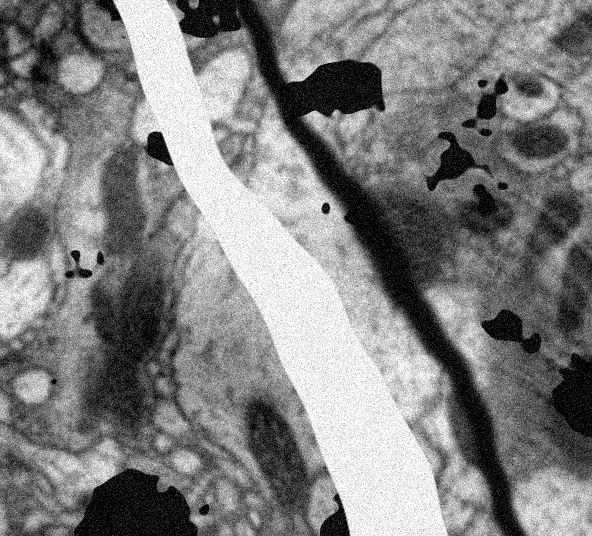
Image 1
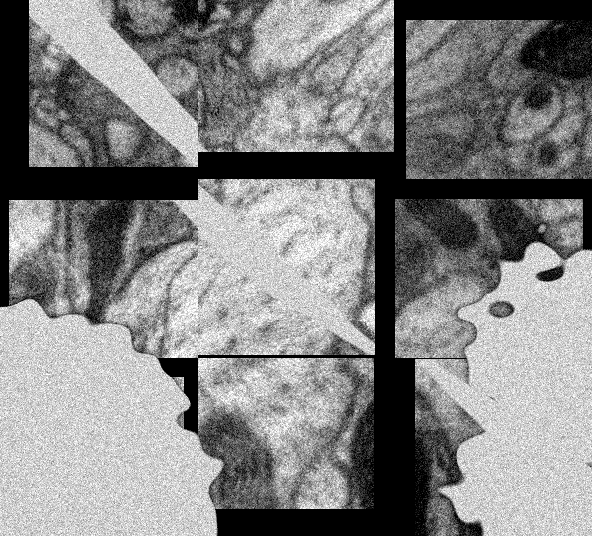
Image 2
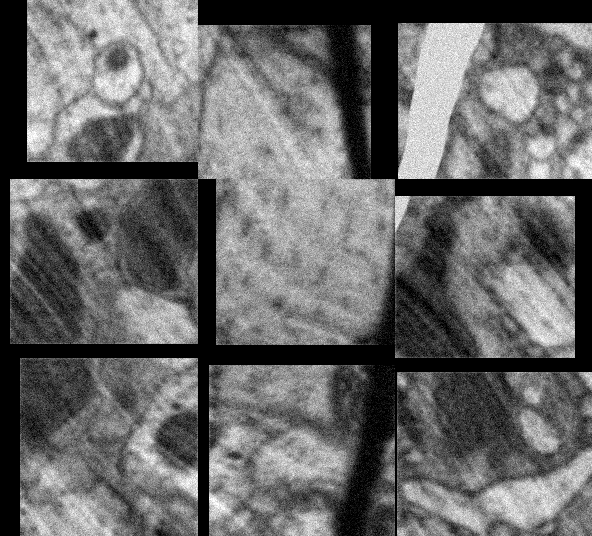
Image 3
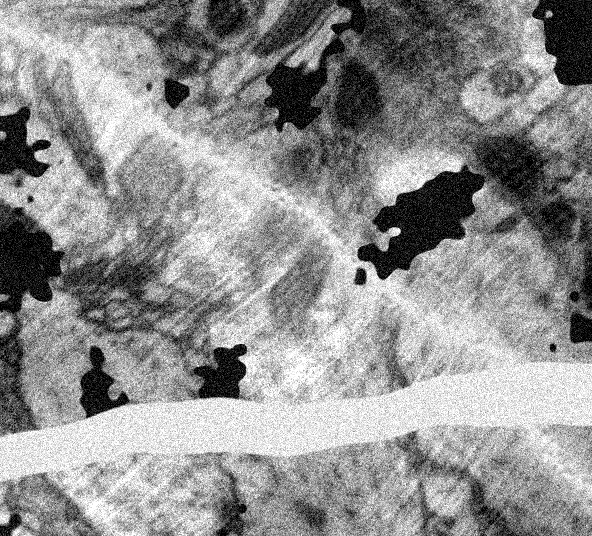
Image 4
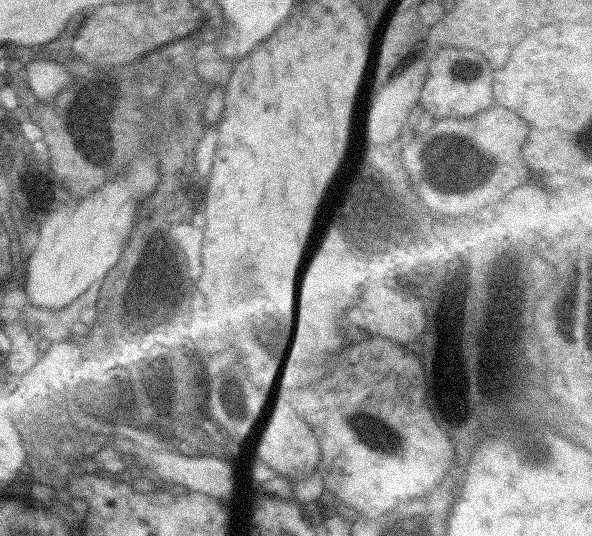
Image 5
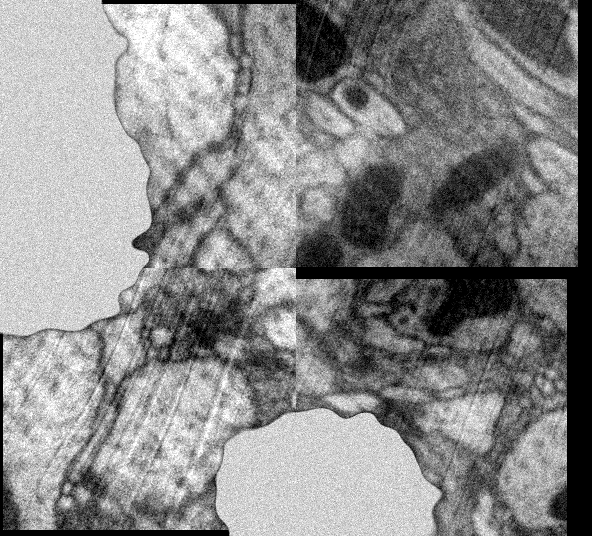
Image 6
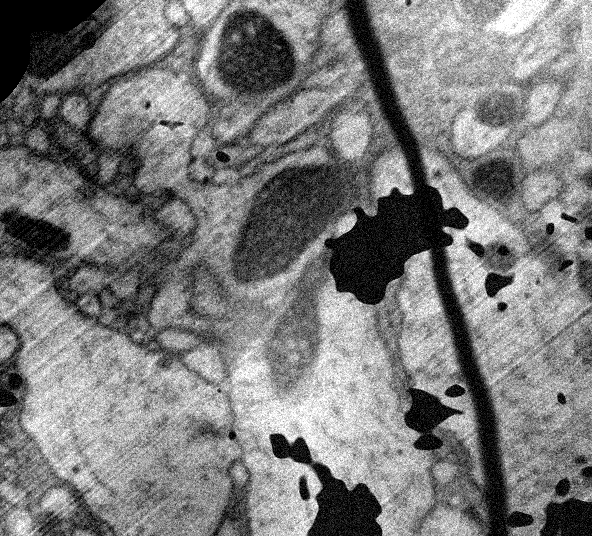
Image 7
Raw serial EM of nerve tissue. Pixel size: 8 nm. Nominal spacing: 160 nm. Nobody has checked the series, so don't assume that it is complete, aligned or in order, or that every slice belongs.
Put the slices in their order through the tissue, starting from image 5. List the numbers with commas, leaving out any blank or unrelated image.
5, 3, 1, 2, 6, 4, 7

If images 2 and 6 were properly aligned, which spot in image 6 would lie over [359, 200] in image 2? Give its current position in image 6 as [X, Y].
[504, 216]

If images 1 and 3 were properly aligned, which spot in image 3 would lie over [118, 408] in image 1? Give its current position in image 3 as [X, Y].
[469, 418]

